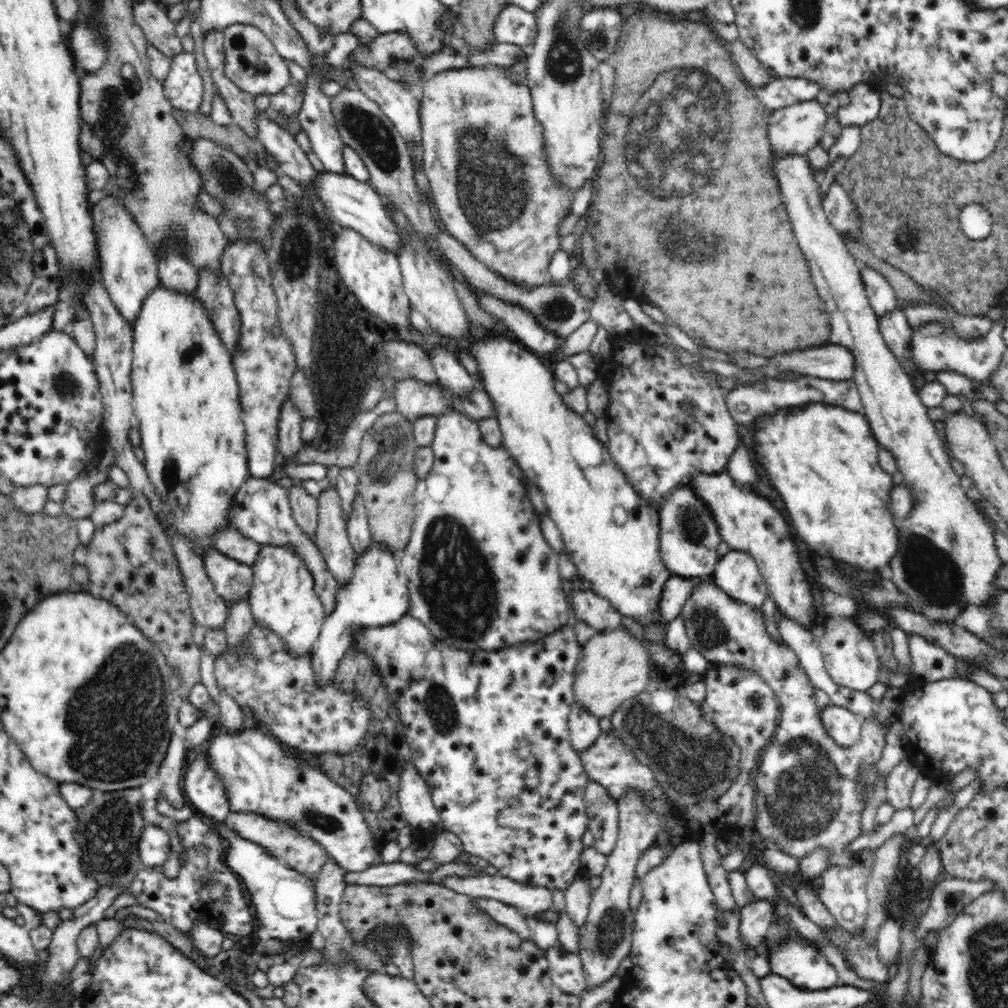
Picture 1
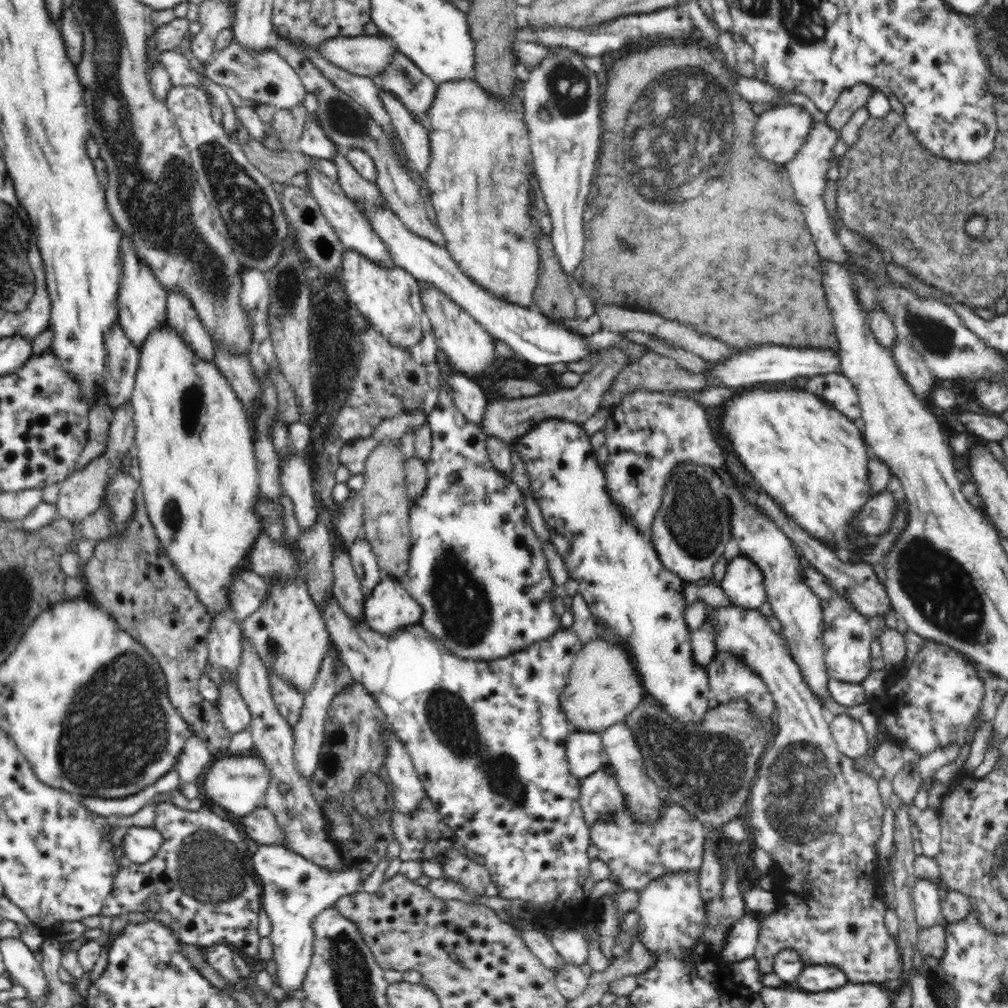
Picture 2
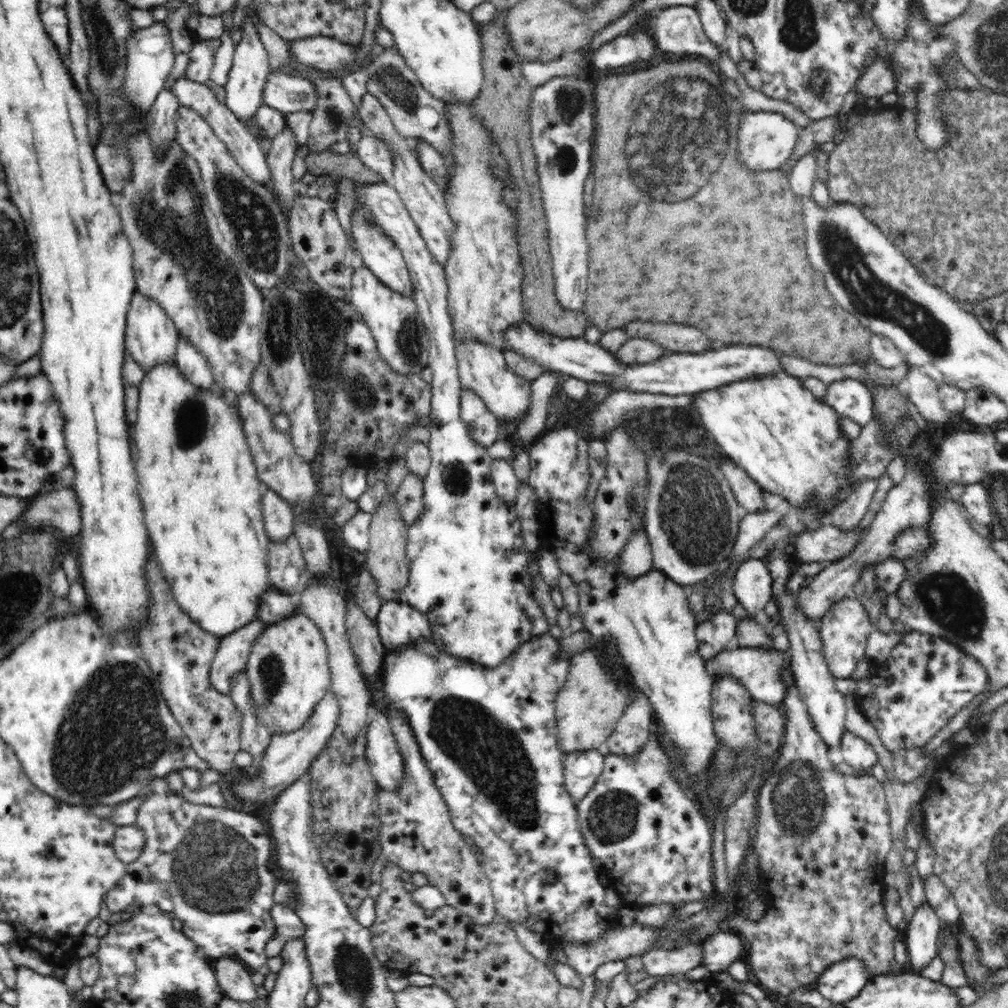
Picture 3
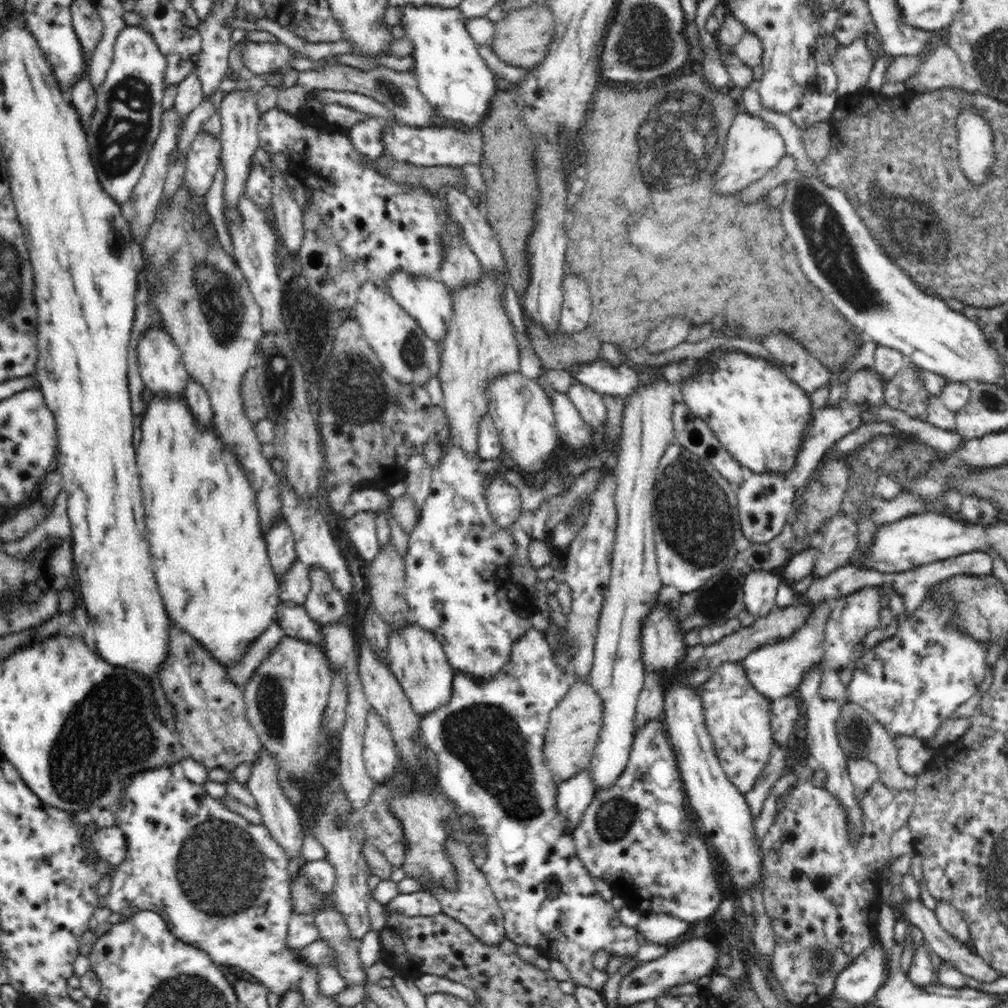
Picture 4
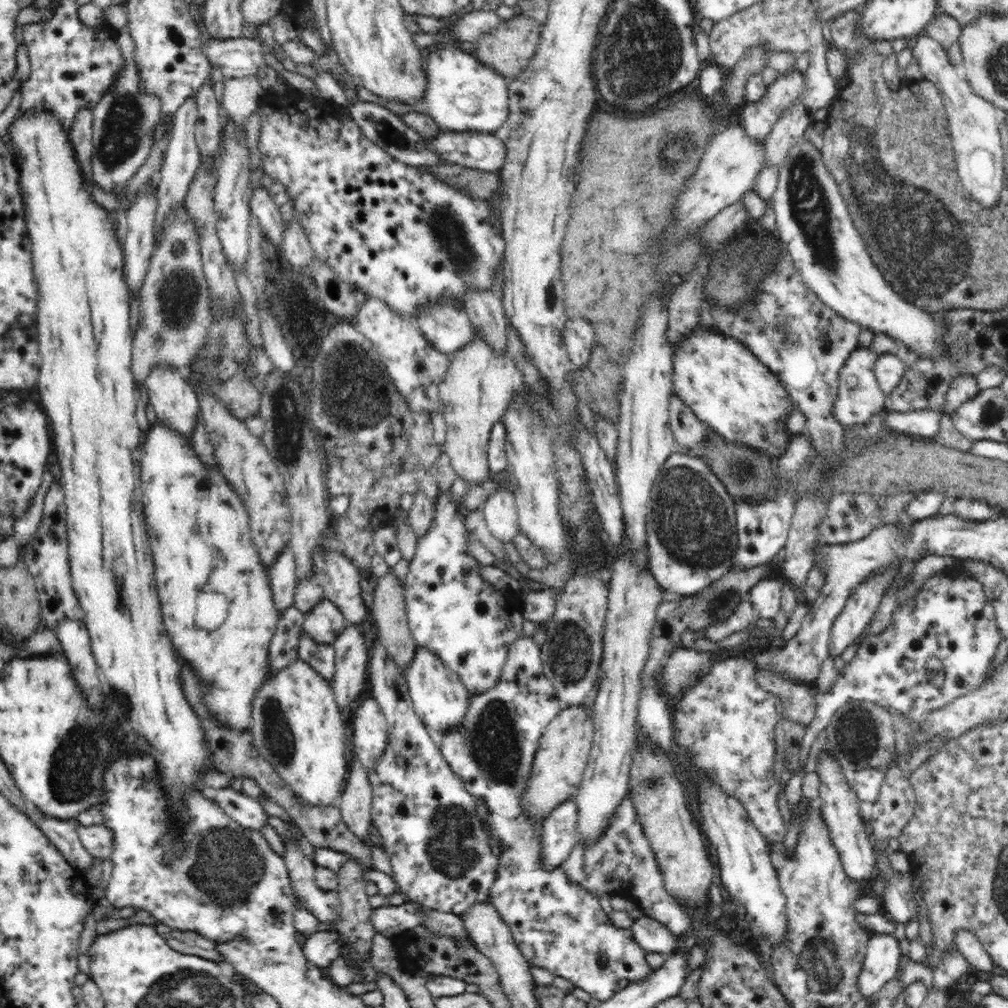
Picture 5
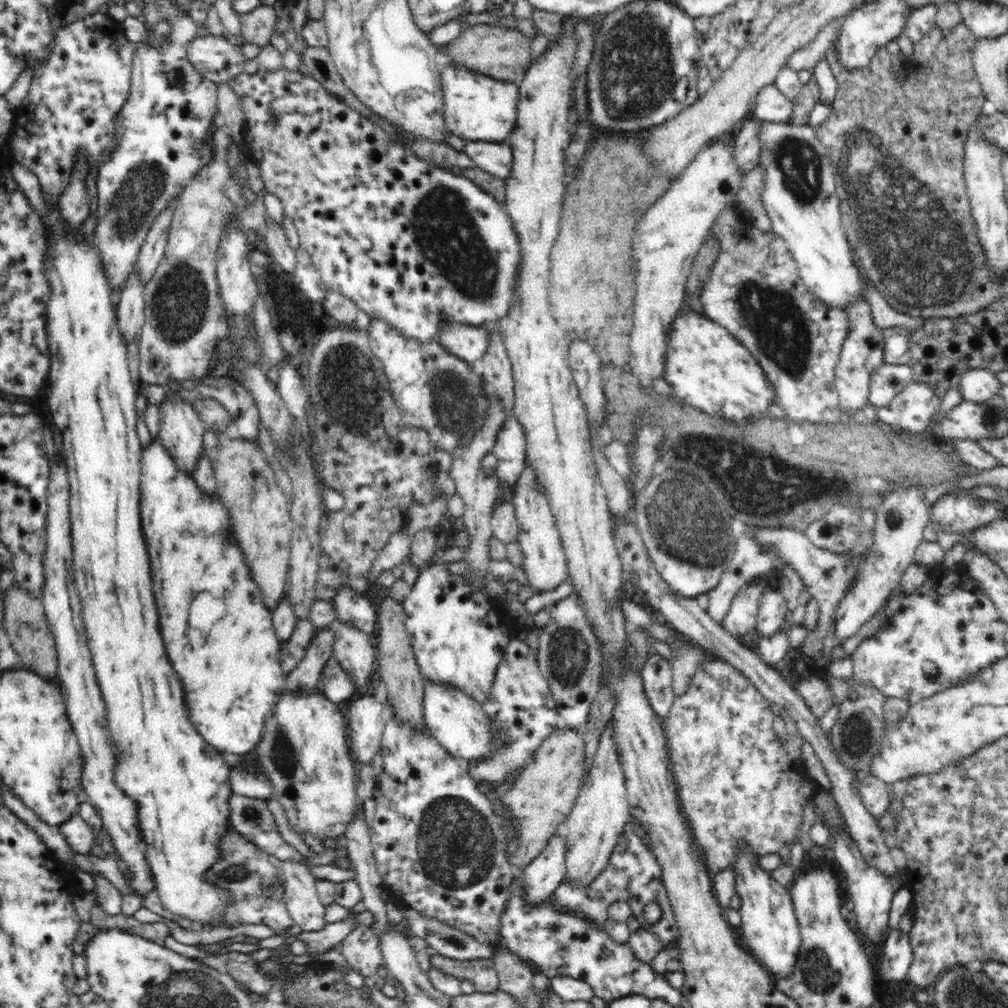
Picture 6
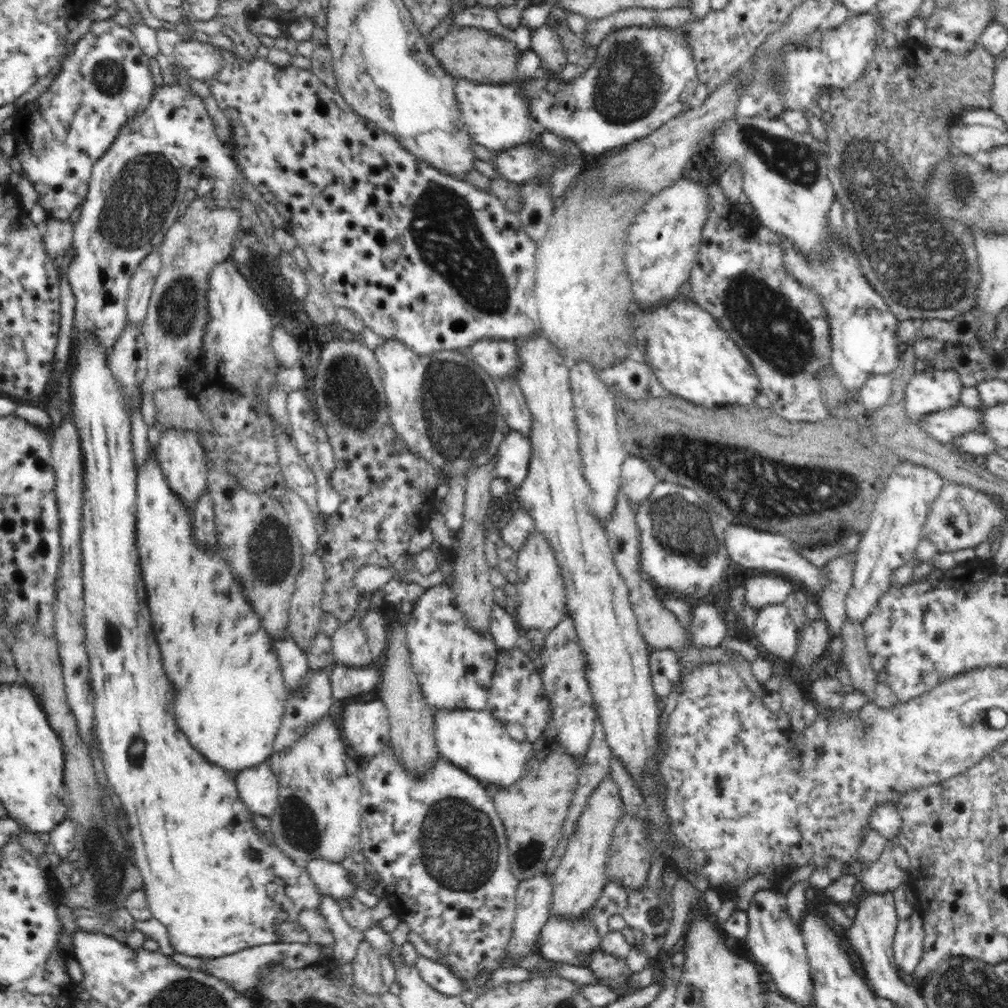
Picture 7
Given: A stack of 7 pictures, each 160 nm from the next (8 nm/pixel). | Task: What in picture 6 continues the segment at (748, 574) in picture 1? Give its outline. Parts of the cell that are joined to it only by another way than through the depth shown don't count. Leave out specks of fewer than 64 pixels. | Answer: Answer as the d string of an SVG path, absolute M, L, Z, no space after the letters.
M768 588L764 590L760 598L757 623L755 629L760 637L772 636L780 632L790 619L790 610L782 593L778 589Z

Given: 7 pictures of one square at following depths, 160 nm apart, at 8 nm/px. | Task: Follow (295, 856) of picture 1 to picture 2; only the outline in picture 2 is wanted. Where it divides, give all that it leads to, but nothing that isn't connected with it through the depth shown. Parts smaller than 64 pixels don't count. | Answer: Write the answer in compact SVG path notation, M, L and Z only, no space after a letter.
M258 806L250 814L238 820L239 828L254 845L280 845L287 844L287 837L276 817L269 808Z

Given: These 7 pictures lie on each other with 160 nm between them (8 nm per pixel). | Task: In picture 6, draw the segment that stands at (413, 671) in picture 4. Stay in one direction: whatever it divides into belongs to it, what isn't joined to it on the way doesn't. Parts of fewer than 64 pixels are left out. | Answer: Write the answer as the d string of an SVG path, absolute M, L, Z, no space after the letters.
M424 680L423 706L425 725L431 736L452 756L468 764L490 758L495 750L495 738L491 730L491 718L483 710L483 704L466 696L460 689Z

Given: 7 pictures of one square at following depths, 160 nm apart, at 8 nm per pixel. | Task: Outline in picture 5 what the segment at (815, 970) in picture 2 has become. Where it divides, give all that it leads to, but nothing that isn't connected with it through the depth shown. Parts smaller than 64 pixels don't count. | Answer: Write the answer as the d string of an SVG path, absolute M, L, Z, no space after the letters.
M874 934L867 944L857 988L863 998L874 996L889 980L895 979L902 958L899 941L891 934Z

